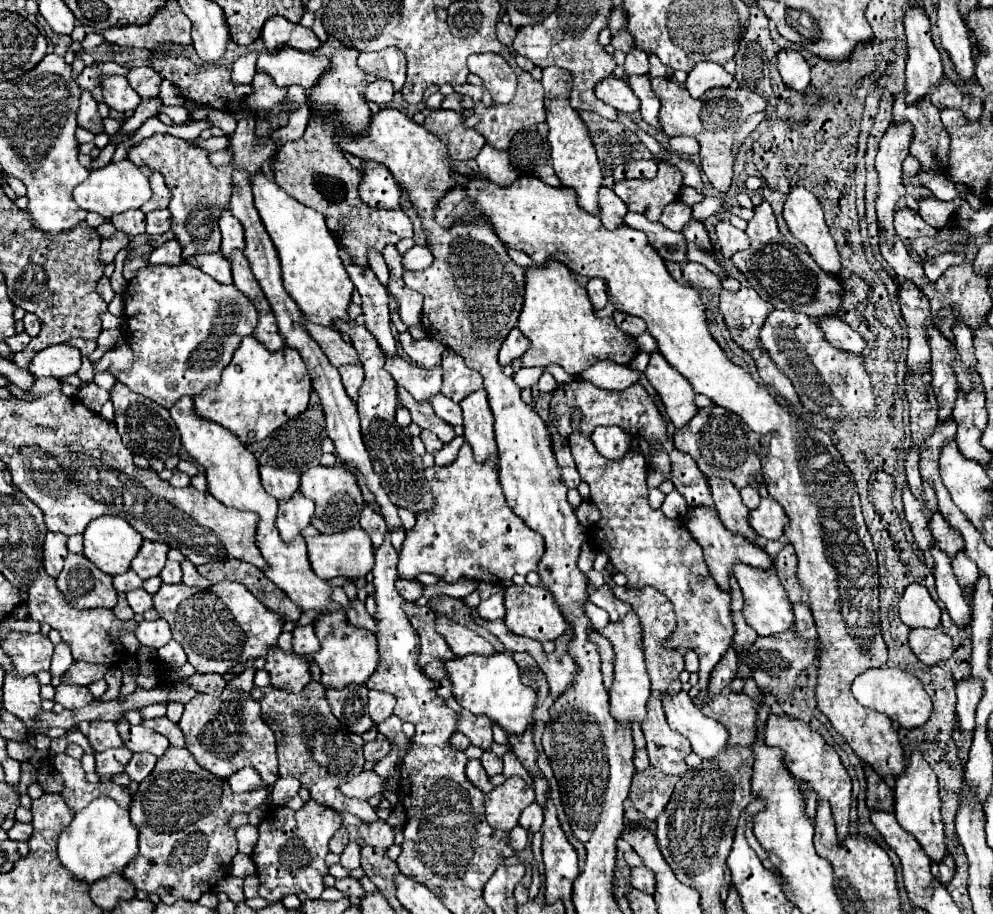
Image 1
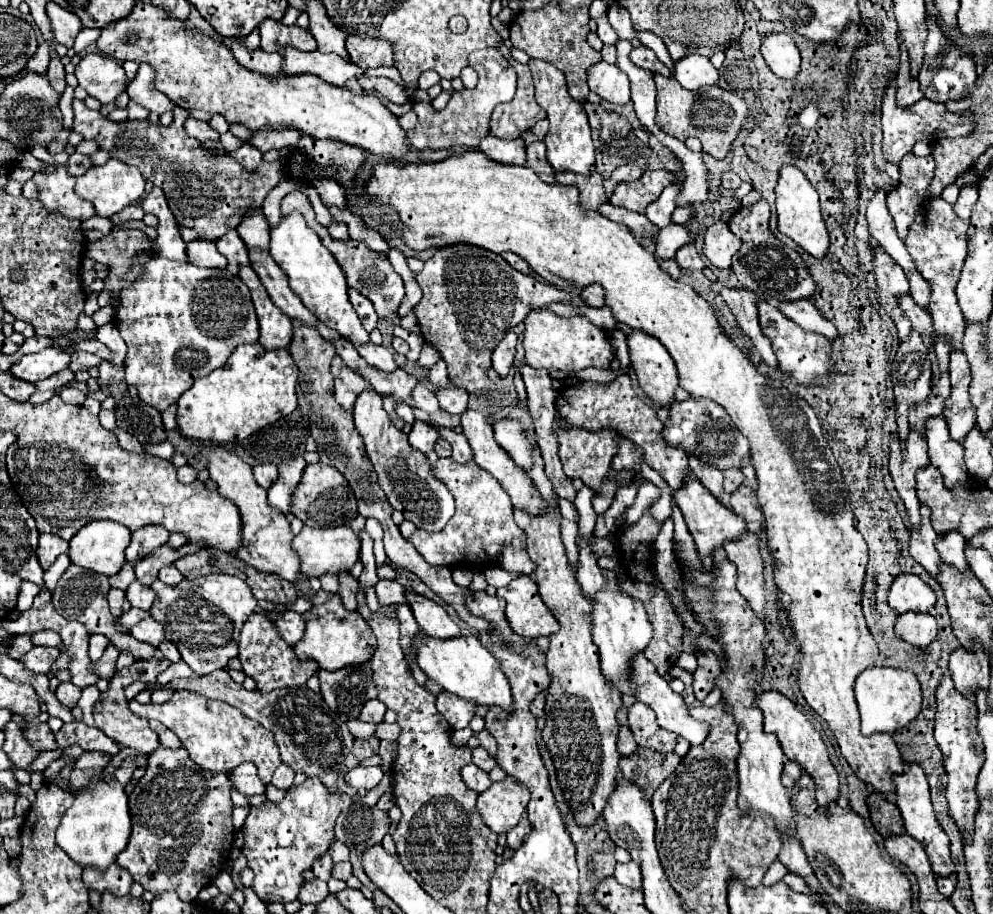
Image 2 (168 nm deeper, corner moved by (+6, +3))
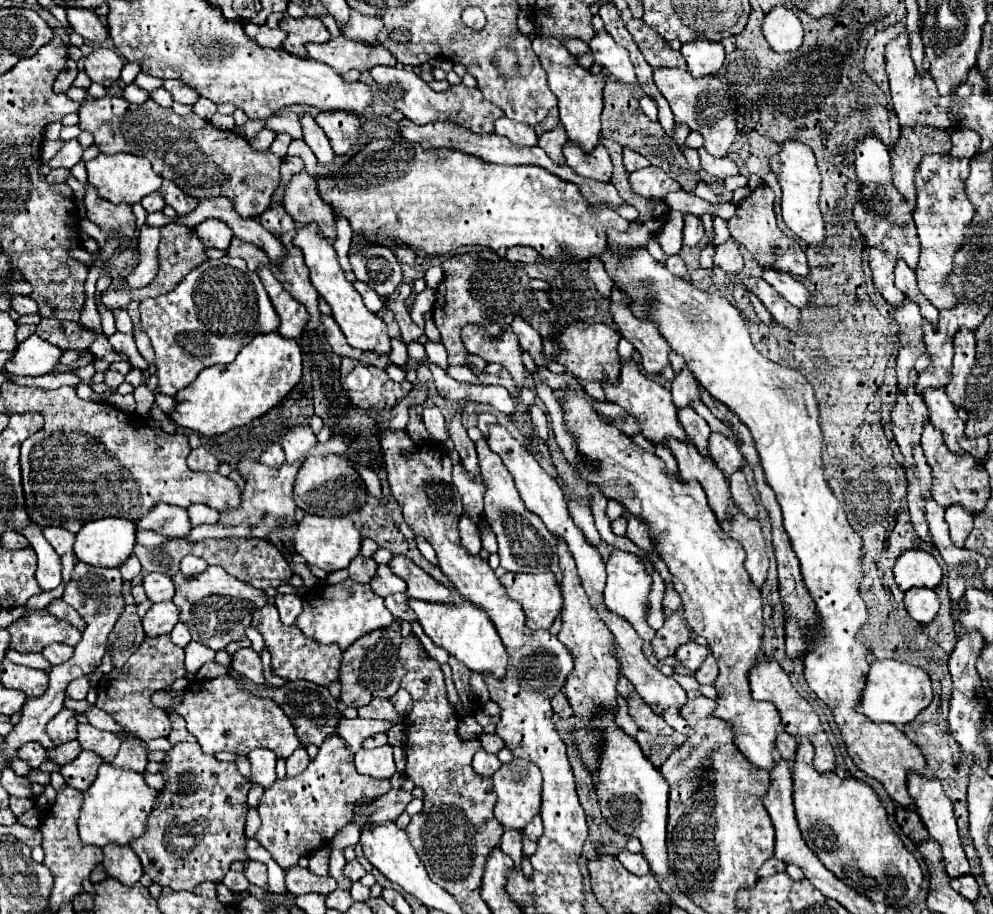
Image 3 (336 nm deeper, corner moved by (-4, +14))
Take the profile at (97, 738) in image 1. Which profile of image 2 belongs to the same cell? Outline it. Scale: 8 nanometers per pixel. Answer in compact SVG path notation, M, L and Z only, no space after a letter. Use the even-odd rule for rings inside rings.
M83 721L63 725L59 729L59 733L55 733L55 741L61 749L69 747L69 745L79 745L85 751L101 751L101 753L107 753L111 757L119 753L119 745L111 737L107 737L97 727L89 727Z

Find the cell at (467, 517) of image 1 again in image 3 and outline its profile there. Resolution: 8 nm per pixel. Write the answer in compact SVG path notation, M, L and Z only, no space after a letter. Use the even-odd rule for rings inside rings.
M457 464L453 468L453 484L457 486L457 492L459 492L461 500L463 500L465 514L475 524L479 524L481 522L481 514L483 514L483 494L485 494L485 486L481 482L481 476L471 480L465 474L465 468L461 464Z

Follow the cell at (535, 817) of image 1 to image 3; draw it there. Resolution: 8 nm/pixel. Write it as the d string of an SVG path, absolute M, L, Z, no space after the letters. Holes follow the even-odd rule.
M539 814L523 828L523 834L525 834L529 840L537 842L537 838L543 834L543 822L541 822L541 816L539 816Z

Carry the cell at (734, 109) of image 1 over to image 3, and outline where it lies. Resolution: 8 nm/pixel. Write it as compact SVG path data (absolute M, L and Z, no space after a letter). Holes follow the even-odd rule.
M655 68L653 76L655 76L657 88L661 90L661 94L667 98L671 106L675 122L687 124L691 130L697 130L705 138L703 148L711 156L727 156L727 150L733 144L737 134L737 128L735 128L737 102L731 90L715 76L693 78L687 70L681 70L681 68Z

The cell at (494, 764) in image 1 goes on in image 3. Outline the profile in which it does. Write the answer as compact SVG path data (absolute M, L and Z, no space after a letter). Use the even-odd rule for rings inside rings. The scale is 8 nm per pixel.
M481 734L479 742L481 742L483 750L485 750L485 752L491 752L491 754L497 754L497 752L505 746L503 740L501 740L497 734Z

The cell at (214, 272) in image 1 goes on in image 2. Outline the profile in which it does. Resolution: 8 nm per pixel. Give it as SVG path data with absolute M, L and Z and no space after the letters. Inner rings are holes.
M191 241L187 243L187 257L189 263L197 267L209 267L209 269L225 269L227 261L223 261L223 255L215 249L213 241Z

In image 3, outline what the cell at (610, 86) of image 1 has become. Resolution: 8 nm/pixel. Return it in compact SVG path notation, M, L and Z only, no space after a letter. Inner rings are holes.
M601 30L593 36L593 40L589 42L591 46L591 54L593 54L593 60L603 66L615 80L623 82L623 84L633 84L637 82L635 78L635 68L629 60L629 52L619 46L609 32Z

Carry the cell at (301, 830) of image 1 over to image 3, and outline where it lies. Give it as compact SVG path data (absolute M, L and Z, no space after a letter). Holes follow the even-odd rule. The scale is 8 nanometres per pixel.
M337 734L325 738L319 746L319 754L309 762L307 770L295 778L275 780L273 786L265 788L259 800L261 828L255 840L273 856L273 860L285 870L295 866L299 858L313 854L321 846L327 846L333 836L353 818L355 800L369 796L383 796L391 790L391 782L361 776L353 766L353 754L349 752L345 740Z

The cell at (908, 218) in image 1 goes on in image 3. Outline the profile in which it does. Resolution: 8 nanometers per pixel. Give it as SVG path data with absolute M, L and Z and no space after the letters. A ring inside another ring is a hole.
M903 126L899 140L891 148L893 184L915 206L913 174L925 154L949 154L951 140L945 130L933 126Z

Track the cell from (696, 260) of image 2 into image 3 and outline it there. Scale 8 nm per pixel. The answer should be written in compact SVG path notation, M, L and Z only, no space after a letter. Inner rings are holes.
M685 214L683 216L685 220L685 228L683 228L683 242L687 246L697 246L703 236L705 236L705 228L703 228L703 222L699 216L693 216L693 214Z

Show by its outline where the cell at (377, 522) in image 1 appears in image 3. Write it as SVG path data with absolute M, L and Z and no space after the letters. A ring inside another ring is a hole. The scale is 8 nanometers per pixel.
M404 593L391 594L384 598L387 609L395 619L403 619L407 622L416 620L414 611L407 604L409 597Z

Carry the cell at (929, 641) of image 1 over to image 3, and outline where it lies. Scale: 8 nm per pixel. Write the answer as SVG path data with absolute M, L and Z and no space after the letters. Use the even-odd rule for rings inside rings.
M913 588L913 590L905 592L905 606L913 620L917 620L919 624L927 624L937 616L939 598L937 598L935 590Z

